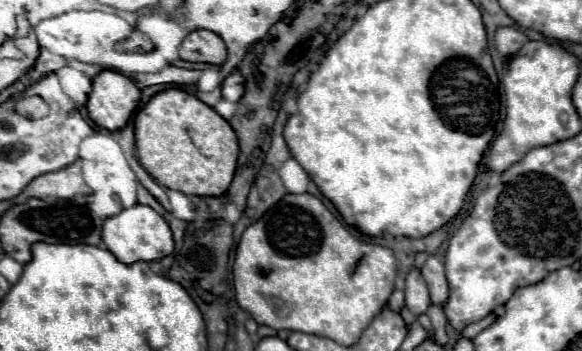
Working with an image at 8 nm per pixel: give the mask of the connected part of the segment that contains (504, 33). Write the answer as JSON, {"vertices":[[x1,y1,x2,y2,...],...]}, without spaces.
{"vertices":[[498,27,494,35,494,45,502,55,510,55,510,53,516,53,518,47,526,43,526,39,528,37,518,27]]}

